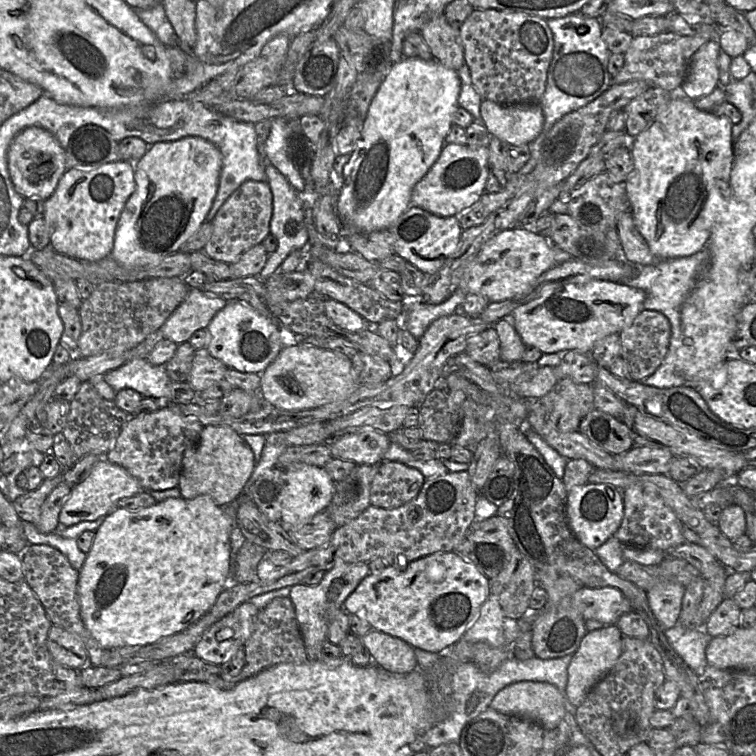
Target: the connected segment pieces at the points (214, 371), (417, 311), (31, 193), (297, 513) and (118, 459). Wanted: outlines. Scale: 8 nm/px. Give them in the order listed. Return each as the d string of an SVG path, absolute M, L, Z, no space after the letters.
M206 348L195 350L188 382L196 392L201 392L212 384L224 379L228 367L213 357Z
M458 288L448 299L436 305L425 303L421 296L404 297L399 322L419 340L433 321L454 314L457 306L464 303L466 295Z
M31 126L13 139L7 154L8 171L15 190L24 198L48 199L66 172L66 151L47 130Z
M305 465L294 466L294 469L285 470L286 484L282 499L280 523L283 529L289 533L291 528L303 526L315 515L327 509L333 496L335 483L327 472L320 467Z
M165 405L156 412L131 416L105 458L125 468L145 491L173 488L179 483L185 450L198 443L203 429L202 423L189 421Z

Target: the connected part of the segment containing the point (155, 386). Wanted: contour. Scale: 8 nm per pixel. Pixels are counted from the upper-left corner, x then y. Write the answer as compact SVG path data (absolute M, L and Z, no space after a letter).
M134 359L104 375L105 381L118 392L131 388L143 397L168 400L170 382L165 364L152 365L147 359Z

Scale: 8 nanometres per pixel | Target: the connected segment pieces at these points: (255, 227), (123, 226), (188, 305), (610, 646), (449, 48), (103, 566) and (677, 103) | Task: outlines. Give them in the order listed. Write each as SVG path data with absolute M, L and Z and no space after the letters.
M266 181L242 183L224 202L212 220L213 231L203 252L210 258L227 263L237 262L246 251L261 244L270 234L273 209L271 189Z
M198 136L156 142L137 162L136 190L121 213L111 257L120 265L158 264L181 246L206 222L218 190L222 155L211 142Z
M192 288L159 330L164 339L177 345L188 342L196 331L206 328L228 303L229 301L216 295L208 295L201 289Z
M615 624L605 625L603 628L586 633L572 654L568 666L568 681L563 693L570 706L577 708L581 705L590 689L615 665L622 653L622 638L623 634Z
M443 13L434 15L420 29L433 59L447 68L458 70L464 64L459 29L451 26Z
M208 495L192 499L168 498L155 505L140 510L117 508L107 515L95 531L95 538L82 568L79 570L77 587L80 613L84 625L101 648L115 649L140 647L153 644L162 638L178 634L198 621L216 602L219 594L226 588L231 579L231 544L232 524L223 508Z
M678 93L660 107L650 127L633 137L633 170L625 181L627 197L637 230L658 258L668 260L690 256L707 245L710 221L704 217L705 201L714 184L720 191L728 187L733 164L732 126L728 117L700 110L693 100Z

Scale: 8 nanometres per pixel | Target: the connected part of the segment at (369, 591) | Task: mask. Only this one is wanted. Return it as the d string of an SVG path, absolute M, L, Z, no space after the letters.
M456 551L439 552L424 556L408 563L403 568L387 566L378 573L370 573L355 588L355 590L345 599L343 609L348 614L356 614L361 616L372 628L391 636L400 638L408 643L412 648L419 648L433 653L445 653L448 651L465 633L465 631L473 624L479 615L481 605L490 596L490 580L480 572L480 570L470 561L464 559Z

